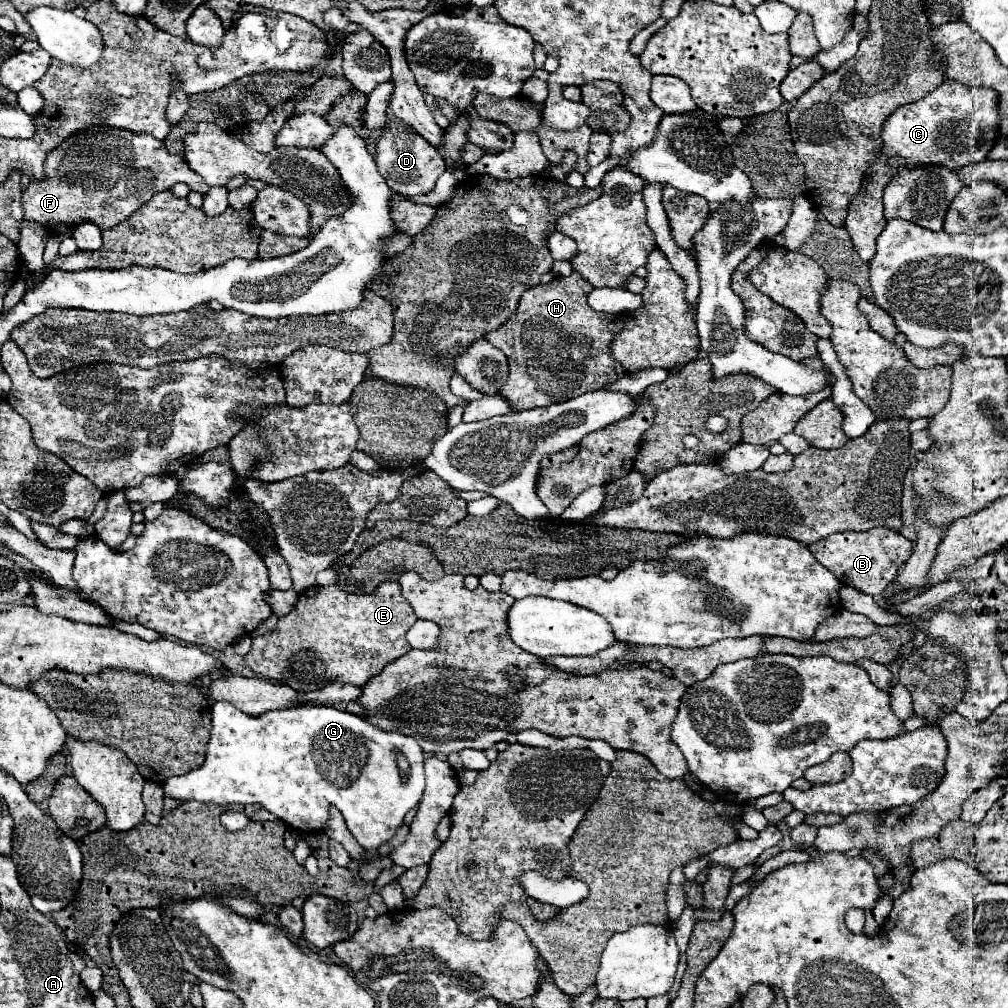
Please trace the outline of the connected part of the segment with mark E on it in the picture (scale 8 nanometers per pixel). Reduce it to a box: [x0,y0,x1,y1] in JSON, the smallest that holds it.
[245,581,417,691]

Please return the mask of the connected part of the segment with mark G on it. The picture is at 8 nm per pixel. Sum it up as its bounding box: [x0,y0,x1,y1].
[163,701,423,851]

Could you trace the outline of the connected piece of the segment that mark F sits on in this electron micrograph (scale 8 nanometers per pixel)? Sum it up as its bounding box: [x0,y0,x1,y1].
[21,125,209,237]

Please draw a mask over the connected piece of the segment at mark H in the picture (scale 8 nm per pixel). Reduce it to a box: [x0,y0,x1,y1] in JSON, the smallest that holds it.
[485,273,625,411]

